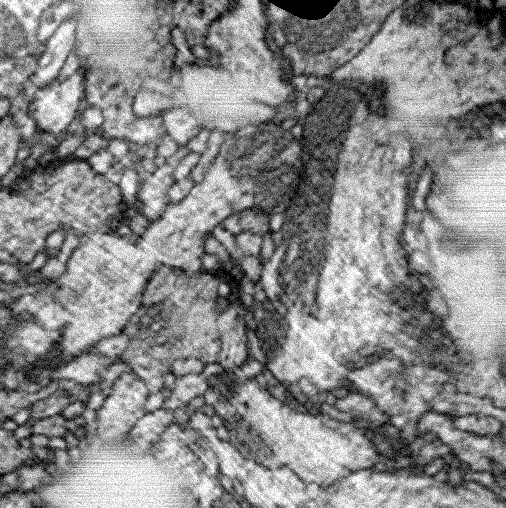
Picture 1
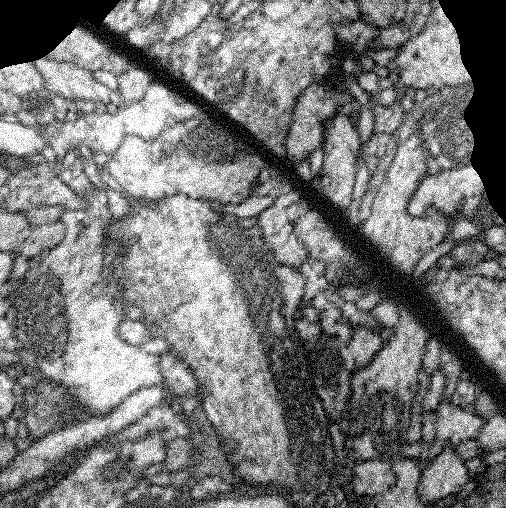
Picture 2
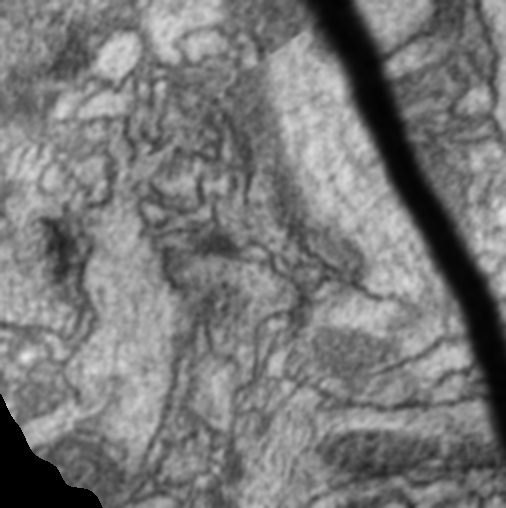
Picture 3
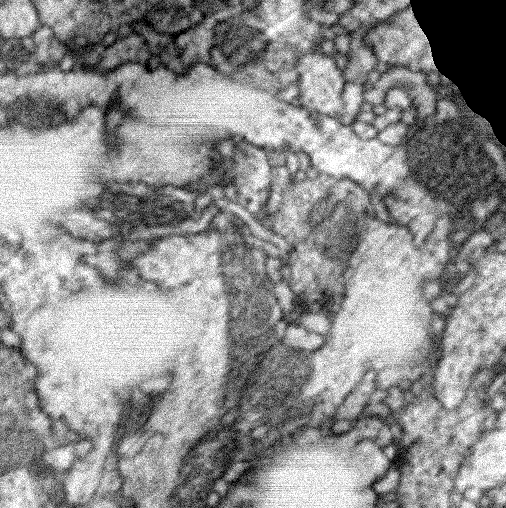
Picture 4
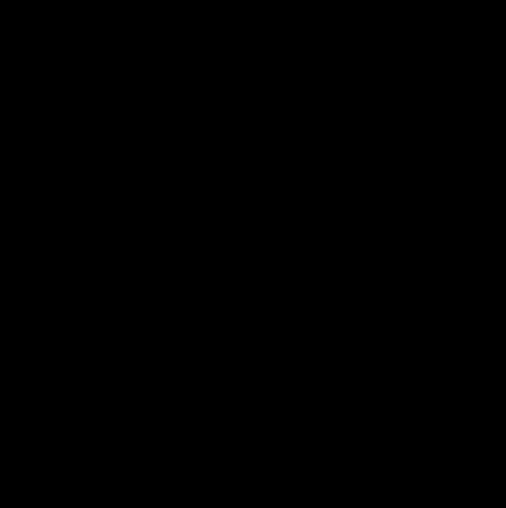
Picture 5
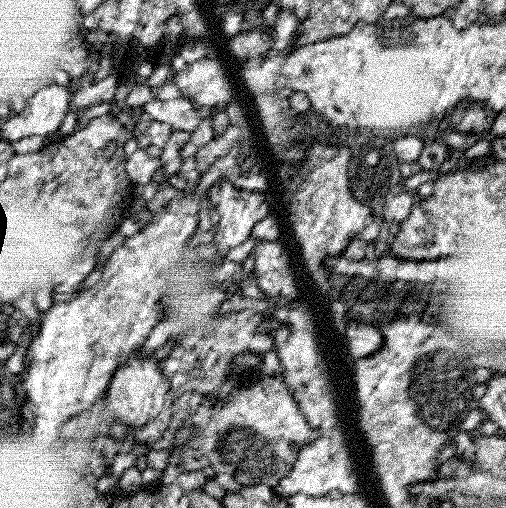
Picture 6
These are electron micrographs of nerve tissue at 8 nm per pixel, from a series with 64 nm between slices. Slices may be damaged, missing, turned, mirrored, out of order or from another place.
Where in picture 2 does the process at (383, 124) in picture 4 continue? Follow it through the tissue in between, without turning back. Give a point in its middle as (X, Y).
(385, 119)

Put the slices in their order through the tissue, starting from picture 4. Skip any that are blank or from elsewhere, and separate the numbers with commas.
4, 1, 2, 3, 6

